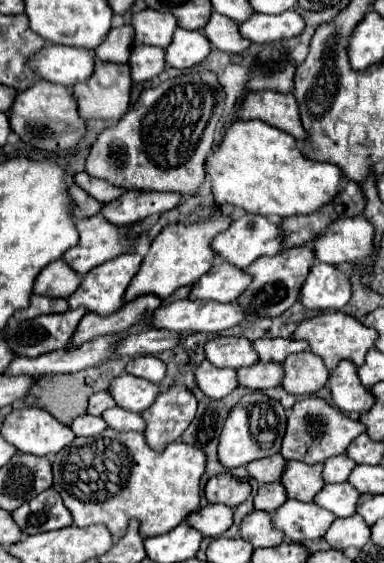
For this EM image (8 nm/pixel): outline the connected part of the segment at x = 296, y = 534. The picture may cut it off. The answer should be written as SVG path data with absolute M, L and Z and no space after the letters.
M287 500L273 512L273 524L283 530L291 542L323 538L333 520L335 516L331 516L329 510L299 500Z

